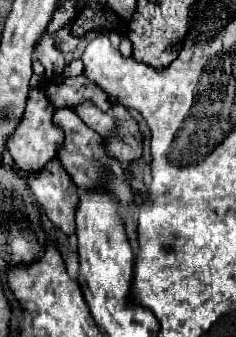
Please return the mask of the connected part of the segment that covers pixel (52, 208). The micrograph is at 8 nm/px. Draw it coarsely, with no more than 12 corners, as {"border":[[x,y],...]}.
{"border":[[61,162],[29,176],[47,218],[73,236],[79,190]]}

